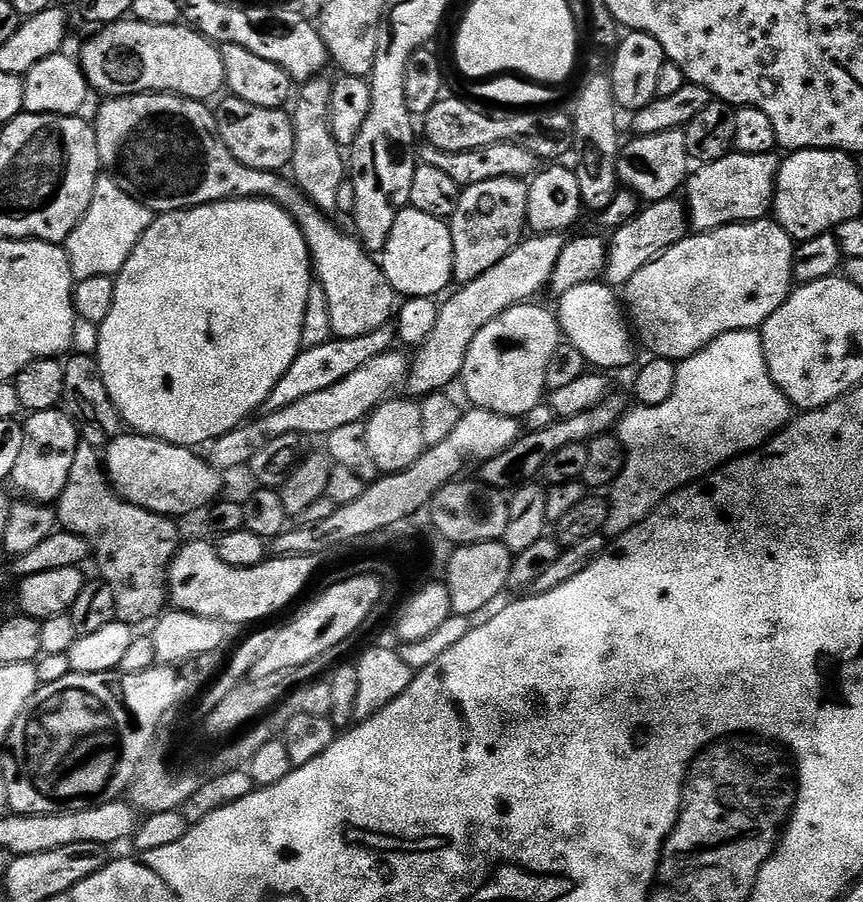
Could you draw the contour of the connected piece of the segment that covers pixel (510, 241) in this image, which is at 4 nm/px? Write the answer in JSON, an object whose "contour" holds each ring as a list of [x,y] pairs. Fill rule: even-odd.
{"contour":[[[490,178],[490,182],[478,182],[478,186],[470,186],[461,191],[458,198],[458,210],[454,210],[450,221],[452,229],[452,245],[454,246],[454,262],[452,263],[452,279],[457,285],[474,282],[474,278],[482,278],[490,266],[498,266],[510,250],[520,245],[526,236],[528,218],[528,184],[514,178]]]}

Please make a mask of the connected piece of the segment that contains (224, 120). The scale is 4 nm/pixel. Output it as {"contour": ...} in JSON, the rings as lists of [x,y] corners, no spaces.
{"contour":[[[234,95],[227,99],[221,99],[221,104],[214,108],[218,134],[226,142],[226,150],[242,166],[250,166],[250,170],[283,173],[294,158],[295,130],[291,115],[284,108],[250,106],[250,102],[242,102]]]}

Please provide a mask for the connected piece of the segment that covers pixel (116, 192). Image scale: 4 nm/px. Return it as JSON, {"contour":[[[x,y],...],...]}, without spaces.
{"contour":[[[101,175],[94,186],[90,210],[86,210],[82,222],[78,222],[66,241],[73,277],[79,281],[99,276],[119,276],[122,266],[126,266],[130,254],[134,254],[134,246],[138,246],[153,219],[154,213],[145,204],[139,204],[130,194],[126,194],[111,176]]]}

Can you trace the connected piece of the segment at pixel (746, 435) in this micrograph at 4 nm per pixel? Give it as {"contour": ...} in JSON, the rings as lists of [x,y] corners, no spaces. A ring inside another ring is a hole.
{"contour":[[[756,330],[722,334],[698,354],[679,361],[674,394],[670,394],[662,406],[636,406],[633,409],[633,412],[632,409],[625,411],[618,425],[618,435],[624,446],[624,469],[610,492],[606,532],[612,538],[629,532],[635,524],[641,524],[662,501],[684,485],[707,477],[721,466],[763,448],[794,419],[791,402],[770,378],[762,338]]]}

